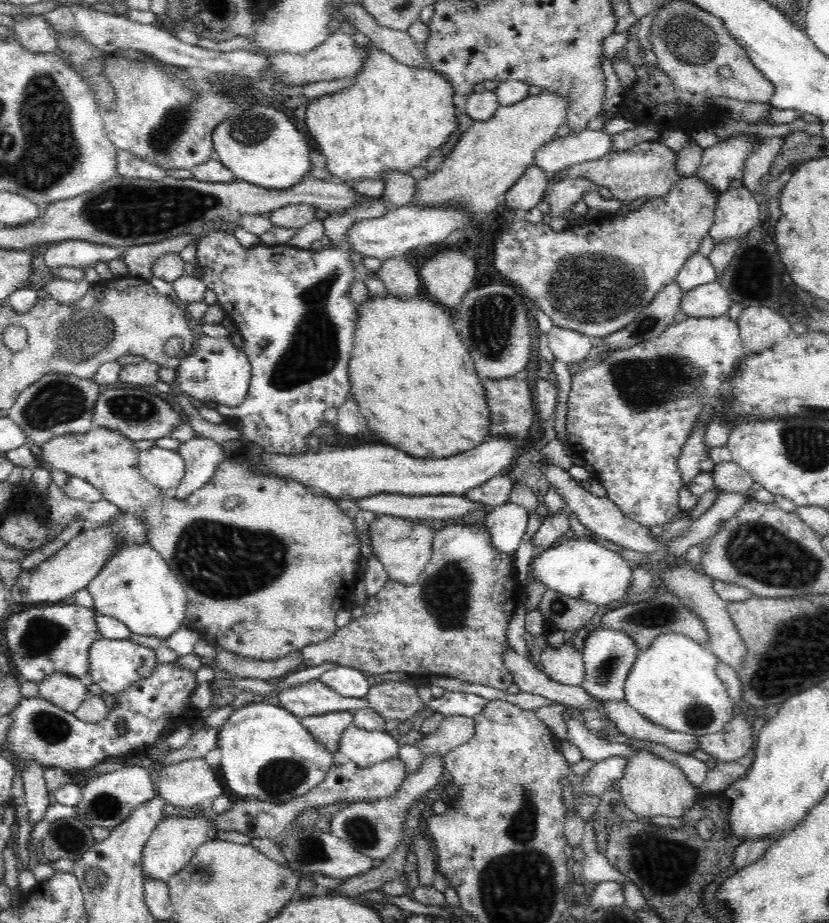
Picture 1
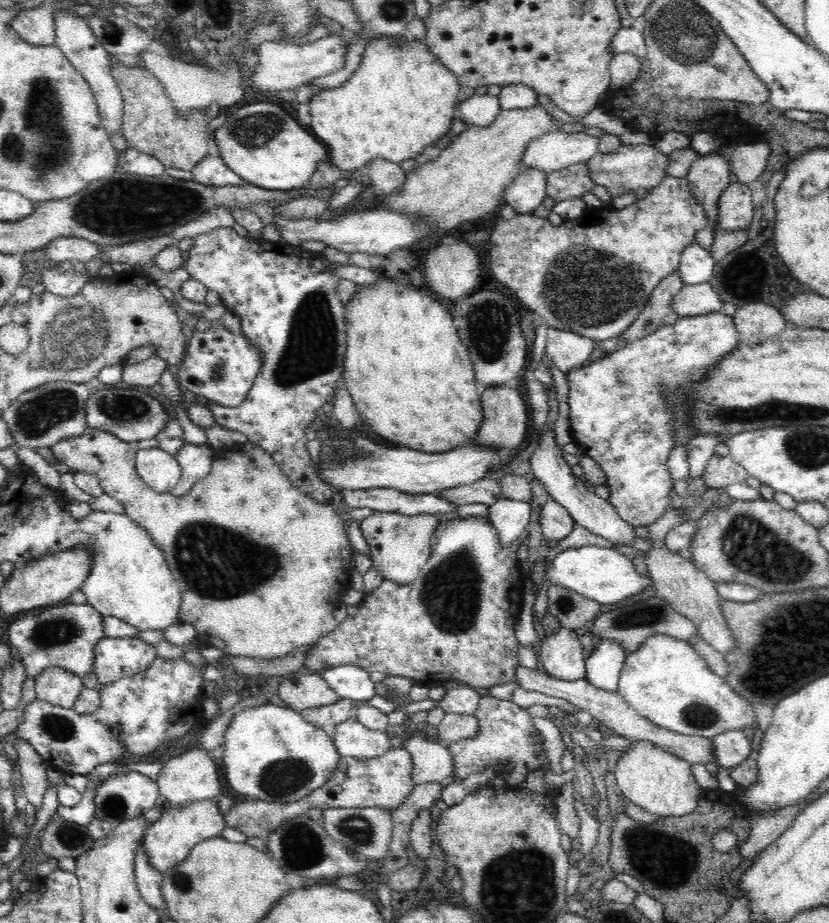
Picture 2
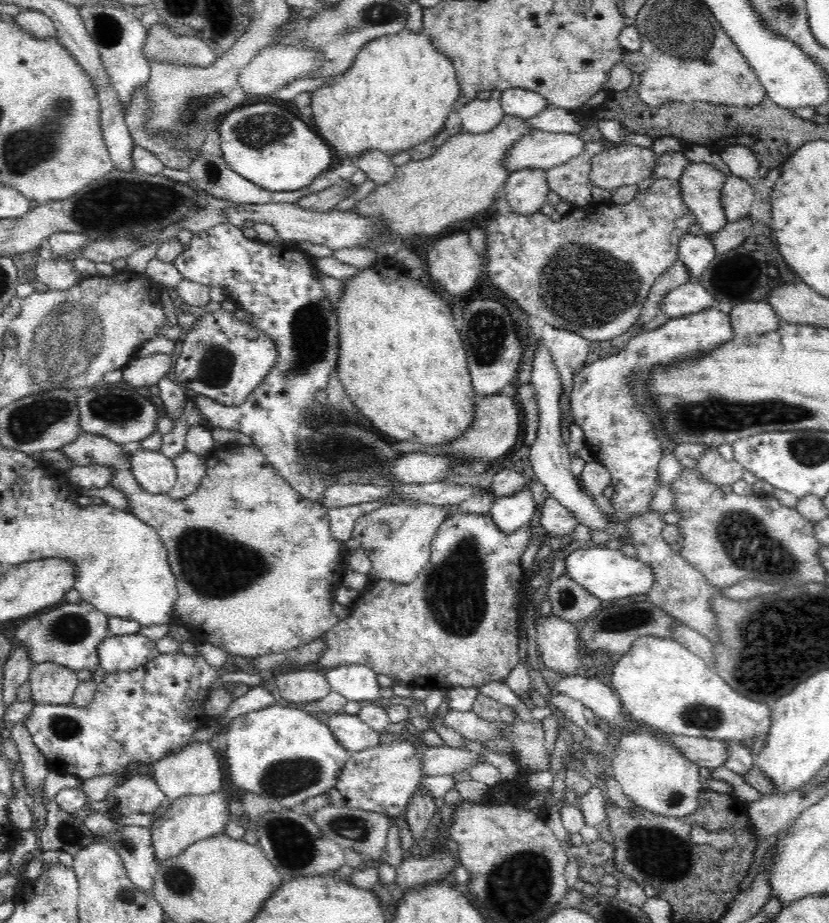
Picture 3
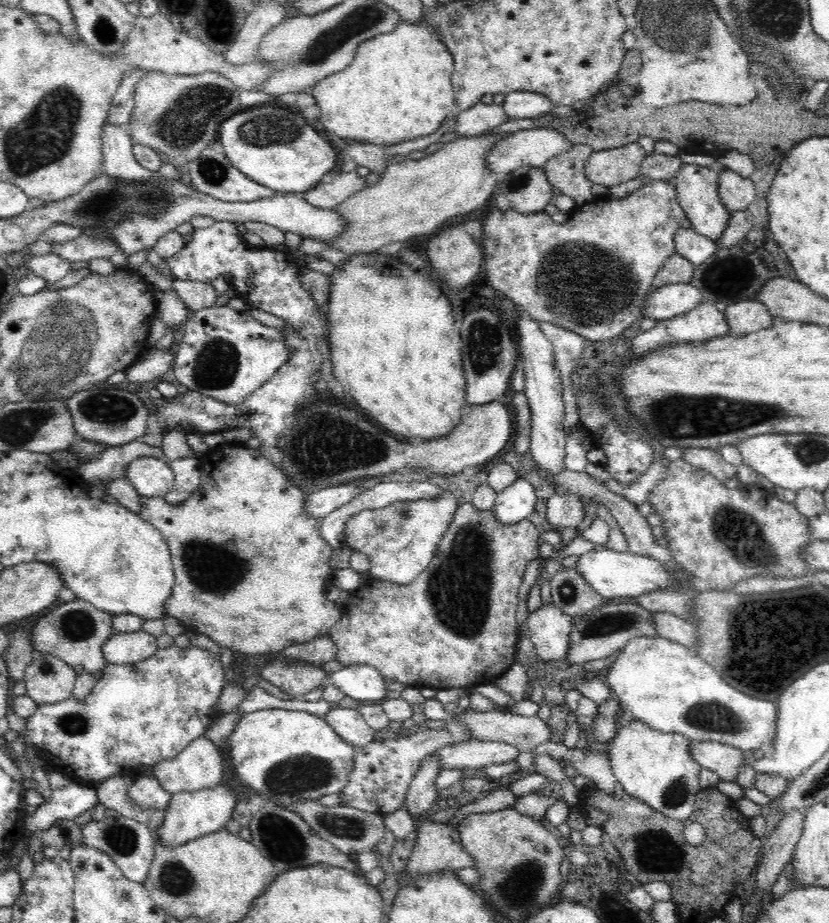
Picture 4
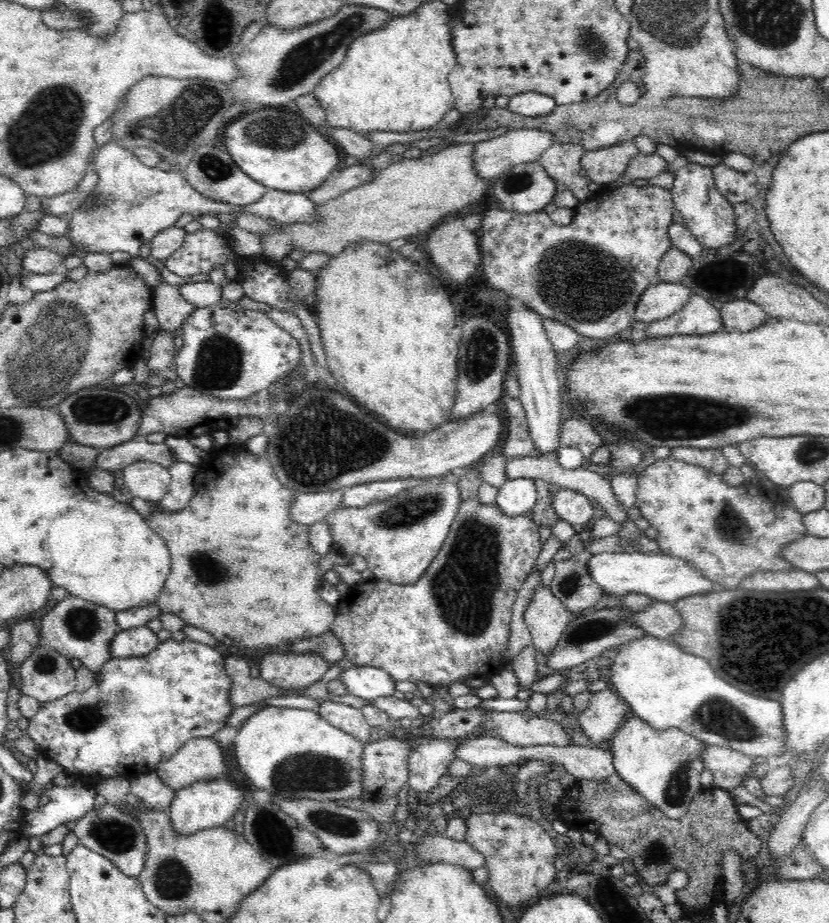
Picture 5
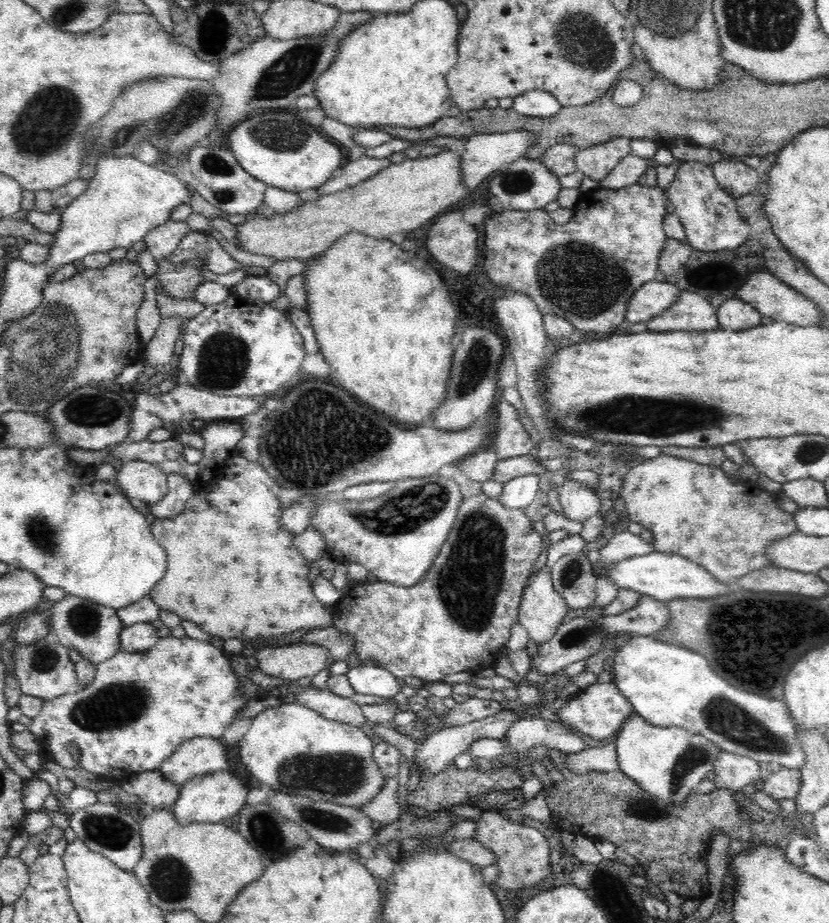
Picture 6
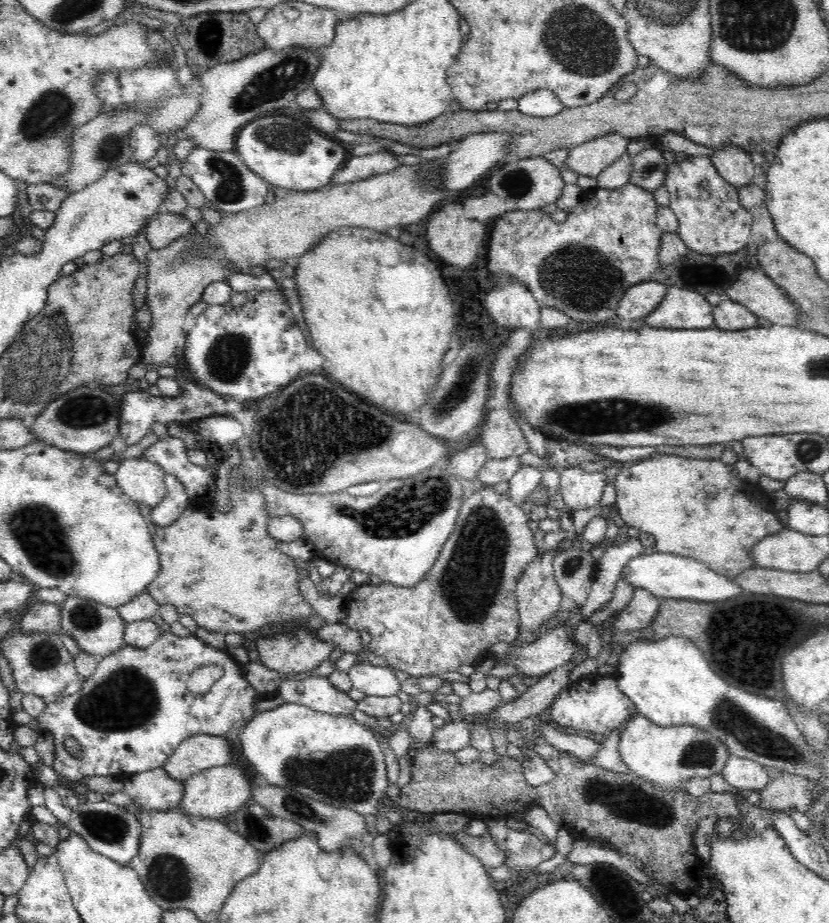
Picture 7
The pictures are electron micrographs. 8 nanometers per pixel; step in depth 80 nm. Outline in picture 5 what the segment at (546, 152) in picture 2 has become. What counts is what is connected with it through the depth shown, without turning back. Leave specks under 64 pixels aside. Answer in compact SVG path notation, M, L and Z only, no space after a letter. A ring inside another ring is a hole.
M533 128L512 129L499 137L474 144L476 150L474 150L472 161L474 161L478 175L483 180L496 181L505 174L505 170L508 170L508 168L524 164L524 162L539 162L542 152L556 143L554 134L550 131Z

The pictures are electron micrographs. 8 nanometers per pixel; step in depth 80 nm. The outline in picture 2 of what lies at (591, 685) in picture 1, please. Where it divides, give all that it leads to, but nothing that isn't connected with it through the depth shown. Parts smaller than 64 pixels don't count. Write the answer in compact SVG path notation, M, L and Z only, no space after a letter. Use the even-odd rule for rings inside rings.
M601 639L600 644L585 660L585 679L600 690L618 692L620 672L624 668L624 660L628 652L614 640Z

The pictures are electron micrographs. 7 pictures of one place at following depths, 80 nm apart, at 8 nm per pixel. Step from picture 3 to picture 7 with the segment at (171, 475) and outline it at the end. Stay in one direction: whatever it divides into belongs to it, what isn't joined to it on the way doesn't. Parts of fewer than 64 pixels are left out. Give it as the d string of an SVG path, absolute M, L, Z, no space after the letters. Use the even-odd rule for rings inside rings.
M141 457L123 460L114 475L118 486L136 503L154 508L166 496L165 472L149 460Z

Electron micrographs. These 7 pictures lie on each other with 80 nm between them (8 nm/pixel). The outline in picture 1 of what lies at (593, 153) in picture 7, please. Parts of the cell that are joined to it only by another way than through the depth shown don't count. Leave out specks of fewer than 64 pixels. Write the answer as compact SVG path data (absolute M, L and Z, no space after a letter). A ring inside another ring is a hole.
M643 141L631 149L624 151L608 151L602 158L593 162L574 164L566 171L560 170L553 177L550 177L543 198L540 201L548 202L548 190L554 186L556 180L562 180L565 175L573 178L587 178L600 186L606 186L613 194L614 199L621 201L638 200L638 198L660 198L668 194L668 190L683 178L676 169L676 153L662 144L660 141Z

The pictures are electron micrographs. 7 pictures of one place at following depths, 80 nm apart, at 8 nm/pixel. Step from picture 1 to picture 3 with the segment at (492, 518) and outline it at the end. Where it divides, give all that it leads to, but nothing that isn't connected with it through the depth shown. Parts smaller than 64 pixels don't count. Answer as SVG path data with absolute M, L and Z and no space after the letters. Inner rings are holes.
M524 486L516 494L496 497L488 514L504 534L510 534L510 532L516 532L520 526L529 525L535 510L532 492L528 486Z

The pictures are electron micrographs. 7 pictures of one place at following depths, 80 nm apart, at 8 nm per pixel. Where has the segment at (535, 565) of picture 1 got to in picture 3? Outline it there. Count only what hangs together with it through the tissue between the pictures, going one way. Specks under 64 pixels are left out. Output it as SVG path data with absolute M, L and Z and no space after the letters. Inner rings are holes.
M607 546L580 548L563 559L566 566L565 575L604 602L634 594L648 594L653 587L653 568L638 558L627 557L620 549L610 549Z

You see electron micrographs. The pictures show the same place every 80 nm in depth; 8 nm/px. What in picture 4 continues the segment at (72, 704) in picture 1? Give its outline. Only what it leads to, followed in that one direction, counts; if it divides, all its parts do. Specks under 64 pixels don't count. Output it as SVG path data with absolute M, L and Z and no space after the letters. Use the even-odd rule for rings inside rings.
M34 654L33 662L26 668L24 680L27 695L38 704L54 704L72 698L78 670L51 654Z

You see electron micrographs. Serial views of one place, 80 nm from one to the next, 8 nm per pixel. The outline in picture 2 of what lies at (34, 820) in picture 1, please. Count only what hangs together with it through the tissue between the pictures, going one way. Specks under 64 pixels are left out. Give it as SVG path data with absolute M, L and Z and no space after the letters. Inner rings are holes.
M16 738L17 743L13 745L12 754L15 756L16 763L20 766L21 785L23 786L24 796L27 801L35 806L35 810L42 808L42 800L46 794L49 782L46 778L46 771L49 769L44 759L28 744Z

